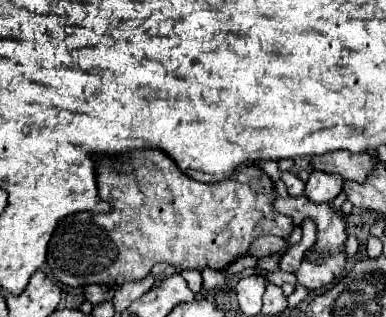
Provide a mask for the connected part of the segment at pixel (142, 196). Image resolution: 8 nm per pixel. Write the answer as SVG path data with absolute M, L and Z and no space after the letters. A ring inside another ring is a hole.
M141 150L117 158L97 158L97 186L101 196L105 196L105 202L113 206L113 212L73 214L61 220L49 242L47 262L55 278L73 288L89 284L123 286L131 280L143 280L159 262L181 270L203 270L205 266L225 270L225 266L247 256L251 244L259 236L273 234L289 238L293 232L293 220L277 212L273 206L277 196L273 180L259 166L241 166L229 180L203 184L183 174L163 150Z

